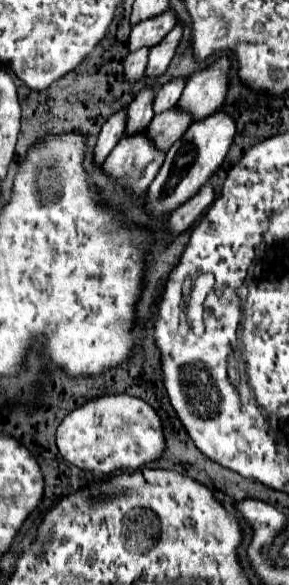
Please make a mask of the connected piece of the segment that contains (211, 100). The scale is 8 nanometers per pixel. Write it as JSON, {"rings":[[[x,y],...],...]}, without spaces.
{"rings":[[[222,55],[204,69],[198,69],[186,83],[178,105],[204,119],[220,109],[230,89],[230,57]]]}

